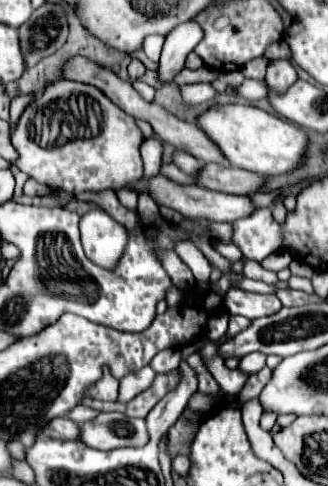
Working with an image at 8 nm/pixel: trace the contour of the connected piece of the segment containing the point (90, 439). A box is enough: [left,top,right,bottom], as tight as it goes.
[80,413,148,449]

